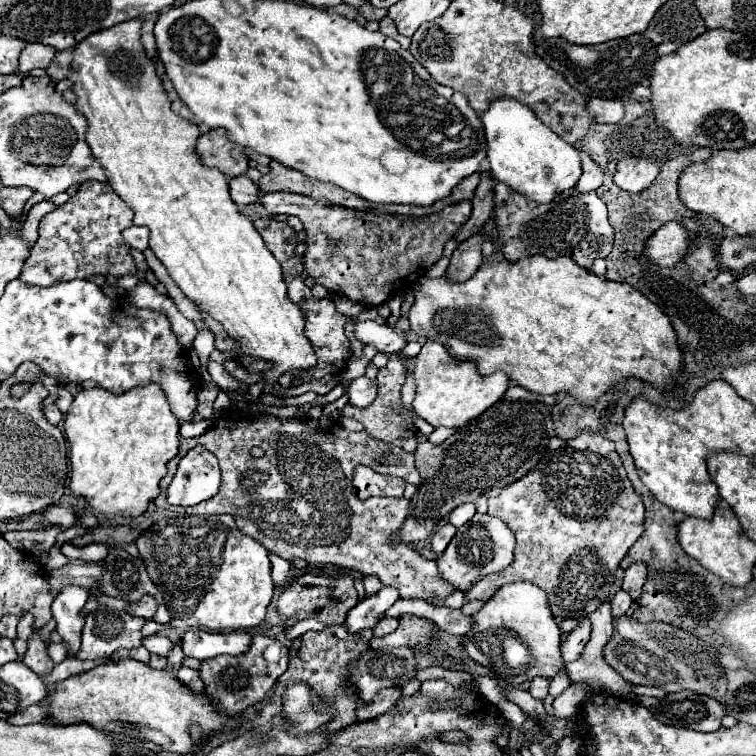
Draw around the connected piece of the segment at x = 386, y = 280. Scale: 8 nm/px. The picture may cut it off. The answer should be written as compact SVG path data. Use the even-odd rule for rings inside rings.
M272 192L262 196L270 216L294 214L306 230L306 272L318 284L332 292L344 292L346 298L362 306L380 306L400 290L412 288L442 256L444 244L470 218L472 204L460 202L440 212L412 218L392 214L370 214L334 204L322 204L308 196Z

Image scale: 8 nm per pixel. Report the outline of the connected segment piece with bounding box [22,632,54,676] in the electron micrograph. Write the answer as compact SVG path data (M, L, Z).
M34 632L32 640L28 642L28 652L22 660L32 672L36 672L38 676L44 676L48 674L52 668L54 668L54 662L50 660L48 652L46 652L46 644L40 640L38 632Z

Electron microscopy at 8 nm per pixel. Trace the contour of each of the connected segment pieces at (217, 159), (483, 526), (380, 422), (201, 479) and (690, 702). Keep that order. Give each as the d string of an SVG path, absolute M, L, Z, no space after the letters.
M210 130L198 140L198 154L204 166L218 168L224 176L234 178L248 170L248 158L242 148L228 140L228 134L222 130Z
M476 514L468 524L458 528L456 536L450 540L448 548L442 552L436 564L442 580L452 584L456 590L466 592L484 576L508 568L508 564L512 562L512 554L514 554L514 536L510 528L502 520L496 520L494 516Z
M392 358L378 372L378 396L376 396L376 400L368 408L356 408L356 406L348 406L346 404L340 414L362 422L364 424L364 430L370 436L374 436L376 440L382 440L386 444L394 444L394 446L398 446L398 448L402 448L406 452L416 452L416 448L418 448L418 442L416 442L416 426L414 426L414 420L412 420L410 412L400 402L400 390L404 386L404 382L406 382L406 376L404 376L402 362L400 362L400 358Z
M196 446L178 466L178 472L168 488L168 502L174 506L196 506L218 492L220 468L212 452Z
M688 690L666 694L664 698L638 696L638 702L648 708L662 724L670 724L676 728L692 728L700 732L718 730L724 716L724 706L718 700Z

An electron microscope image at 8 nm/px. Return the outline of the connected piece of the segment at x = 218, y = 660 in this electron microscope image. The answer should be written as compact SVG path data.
M254 636L252 646L246 654L240 656L224 654L204 660L200 668L200 676L206 684L206 694L218 704L220 712L226 716L234 716L262 702L286 668L288 668L288 648L274 638Z

